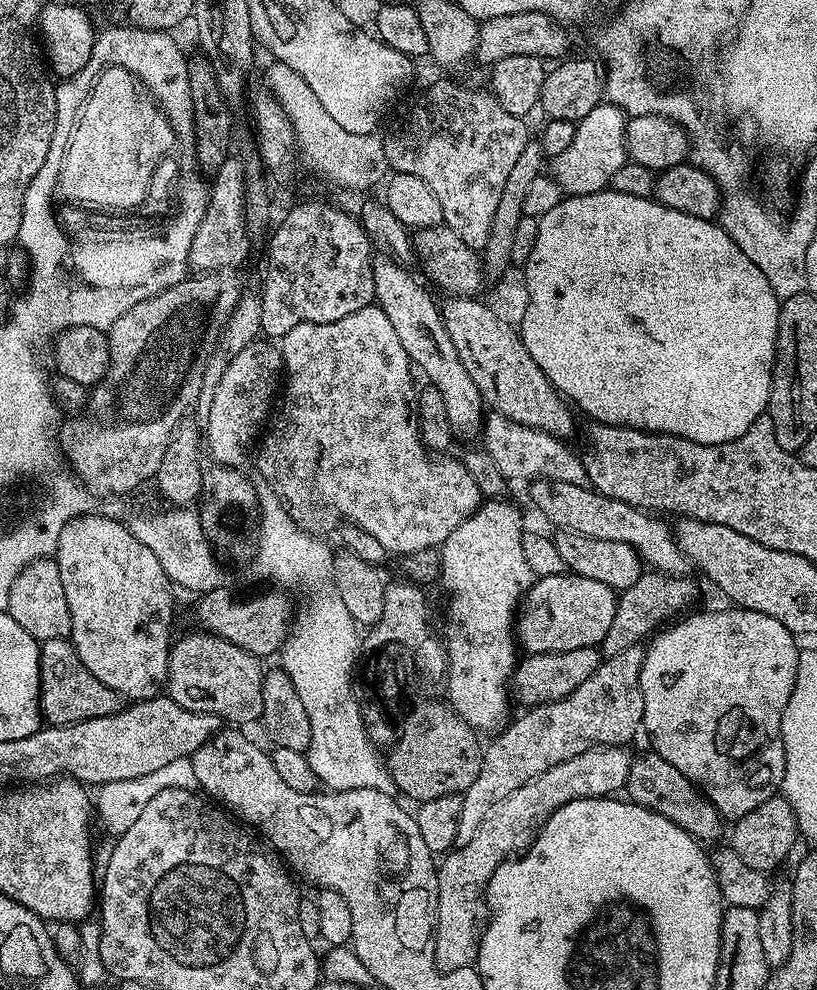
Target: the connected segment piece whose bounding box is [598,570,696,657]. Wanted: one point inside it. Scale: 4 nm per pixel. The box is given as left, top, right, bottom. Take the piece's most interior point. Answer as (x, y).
(656, 596)

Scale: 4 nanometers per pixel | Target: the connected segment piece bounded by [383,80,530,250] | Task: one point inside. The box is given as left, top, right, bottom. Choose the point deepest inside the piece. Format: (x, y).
(461, 142)

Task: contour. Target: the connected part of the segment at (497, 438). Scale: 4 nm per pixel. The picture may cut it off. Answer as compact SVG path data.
M492 414L485 419L482 425L482 447L485 452L494 458L494 466L498 466L505 478L509 481L524 480L557 480L558 482L570 482L574 486L588 484L588 469L584 467L583 459L576 456L567 448L565 441L558 436L551 436L542 430L536 430L530 426L524 426L518 422Z

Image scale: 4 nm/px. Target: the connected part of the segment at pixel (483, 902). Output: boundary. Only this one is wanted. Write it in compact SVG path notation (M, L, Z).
M605 746L602 748L591 748L582 754L578 754L574 758L570 758L566 762L558 762L558 766L550 766L550 770L546 770L546 774L538 774L538 778L534 778L530 782L526 782L526 786L518 786L518 790L514 790L514 794L510 794L510 798L502 798L502 802L498 802L498 806L494 806L494 810L490 810L490 814L486 814L486 822L482 822L482 826L478 826L478 834L474 834L474 838L470 838L470 842L466 842L466 846L461 848L453 848L439 861L438 864L438 902L436 903L436 919L434 921L434 931L436 933L436 965L440 967L441 972L453 972L459 968L466 968L475 965L476 955L480 949L480 937L483 933L485 923L490 915L488 910L488 902L486 893L490 878L494 878L494 870L498 870L498 866L502 866L505 860L513 859L517 854L523 853L536 841L536 835L542 830L542 826L552 815L564 804L568 804L571 800L585 800L586 798L598 798L599 796L615 797L616 792L625 787L630 778L630 770L634 759L633 753L628 753L629 749L624 746Z

